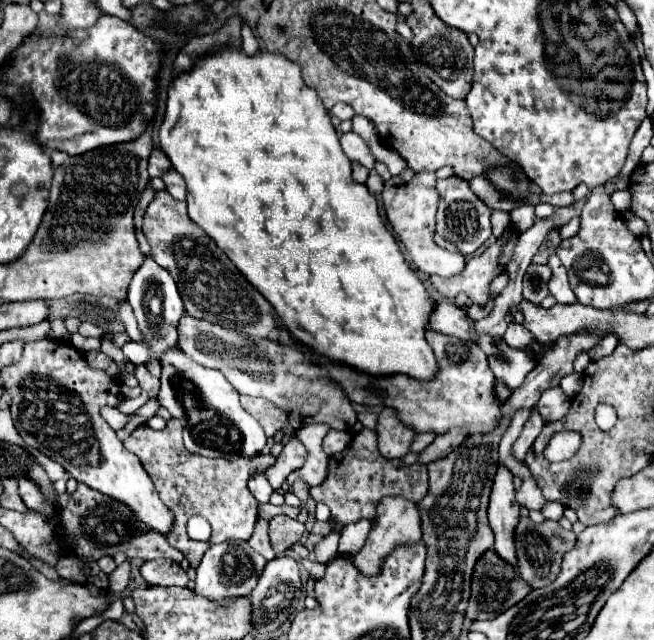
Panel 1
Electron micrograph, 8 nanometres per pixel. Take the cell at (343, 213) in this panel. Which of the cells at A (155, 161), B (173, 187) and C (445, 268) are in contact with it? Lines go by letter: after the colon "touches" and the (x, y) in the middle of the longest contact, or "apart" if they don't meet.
A: touches (167, 156)
B: touches (184, 181)
C: touches (396, 238)

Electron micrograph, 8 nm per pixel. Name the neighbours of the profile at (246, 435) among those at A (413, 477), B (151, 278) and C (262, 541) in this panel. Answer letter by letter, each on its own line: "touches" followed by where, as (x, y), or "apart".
A: apart
B: touches (166, 351)
C: apart

